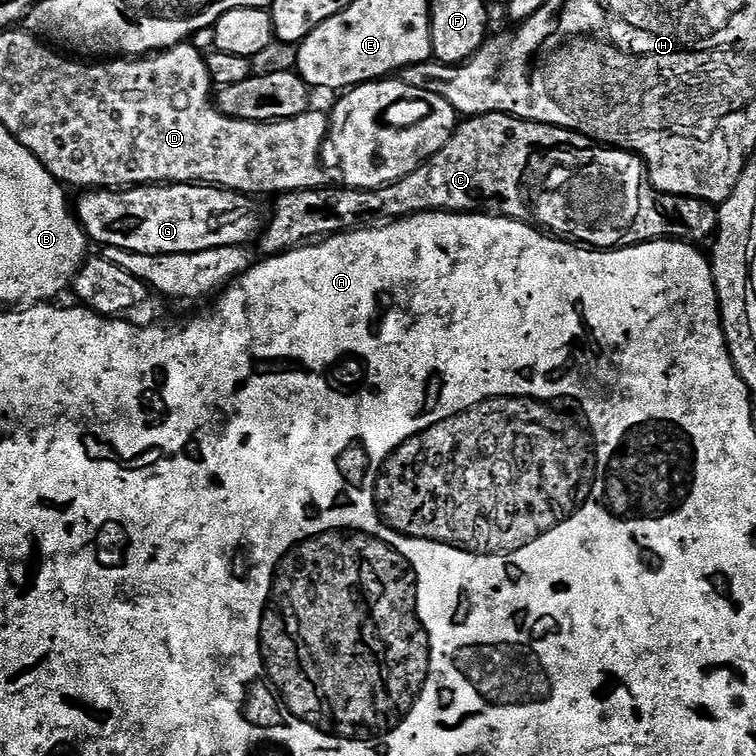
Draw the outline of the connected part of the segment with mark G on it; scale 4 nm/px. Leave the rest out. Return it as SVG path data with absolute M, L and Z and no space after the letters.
M138 184L134 188L119 190L88 190L83 193L80 205L75 205L85 236L93 245L105 244L120 252L133 252L136 256L165 256L166 254L190 254L211 248L239 248L247 245L262 232L260 212L251 195L232 192L229 188L217 188L211 184Z

